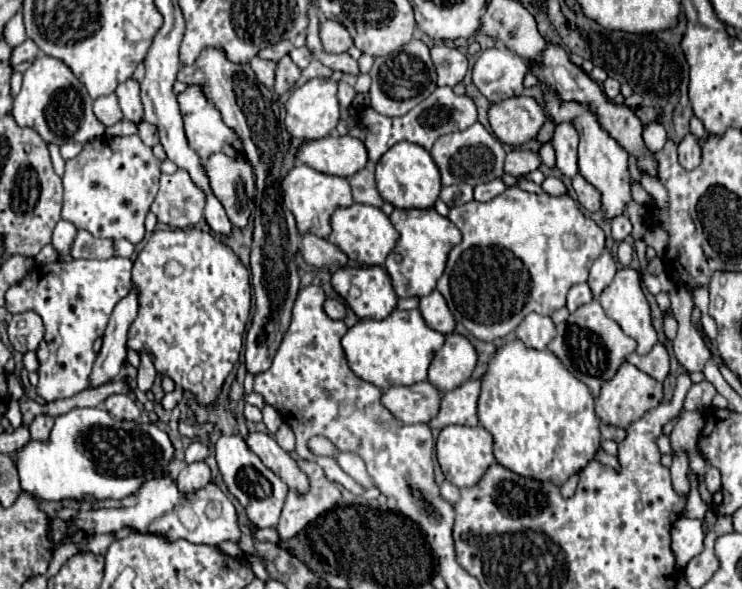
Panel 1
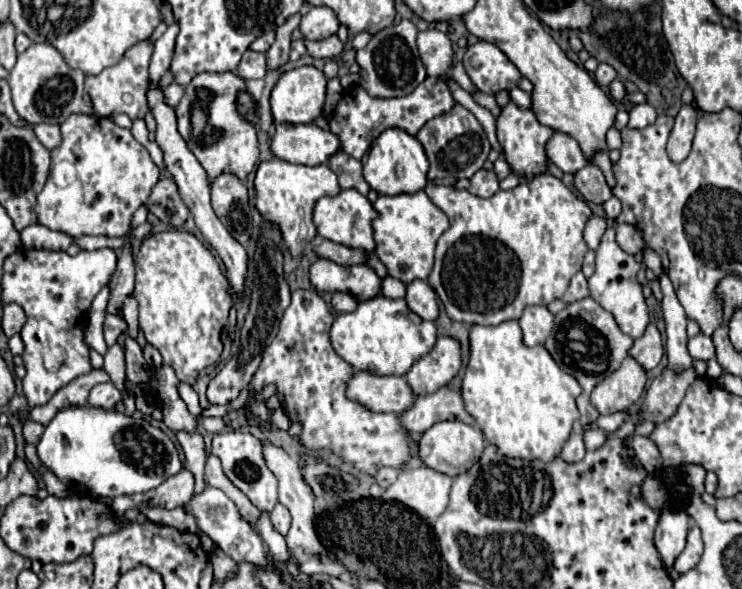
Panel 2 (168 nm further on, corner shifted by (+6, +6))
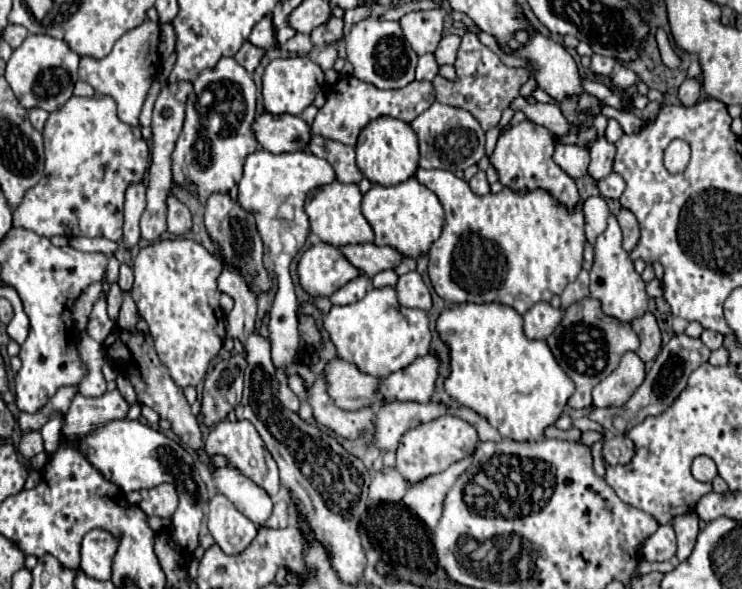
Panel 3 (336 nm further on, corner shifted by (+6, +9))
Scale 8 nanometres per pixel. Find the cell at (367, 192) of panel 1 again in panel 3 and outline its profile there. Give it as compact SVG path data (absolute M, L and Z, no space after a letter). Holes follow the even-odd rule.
M312 135L308 149L310 149L310 153L326 159L334 167L336 181L340 181L340 183L360 183L362 181L364 175L360 173L360 169L356 165L354 147L338 143L338 141L328 141L320 135Z

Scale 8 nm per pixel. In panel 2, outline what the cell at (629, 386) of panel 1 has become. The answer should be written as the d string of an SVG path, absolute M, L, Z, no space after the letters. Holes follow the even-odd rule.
M626 356L622 366L604 378L592 392L592 404L600 414L622 412L630 408L644 392L646 372L632 356Z

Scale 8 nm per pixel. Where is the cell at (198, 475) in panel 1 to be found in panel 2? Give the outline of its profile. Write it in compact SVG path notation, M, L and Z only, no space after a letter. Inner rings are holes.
M182 468L176 476L170 476L164 480L158 488L154 498L150 498L150 506L162 506L166 510L184 506L190 502L194 492L194 476L190 474L188 468Z

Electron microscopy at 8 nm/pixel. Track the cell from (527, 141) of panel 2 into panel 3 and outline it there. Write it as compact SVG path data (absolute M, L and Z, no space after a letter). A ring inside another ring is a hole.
M526 119L518 125L512 125L510 129L506 129L500 135L500 139L496 143L496 149L490 157L490 163L496 167L502 185L506 185L514 191L520 191L520 193L542 187L542 189L548 189L560 203L564 203L568 207L574 207L580 199L578 189L574 185L574 179L554 163L552 153L554 153L552 133L546 127L536 125L536 123Z

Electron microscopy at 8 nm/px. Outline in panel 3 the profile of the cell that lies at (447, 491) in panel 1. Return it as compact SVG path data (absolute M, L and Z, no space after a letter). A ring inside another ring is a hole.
M470 457L450 465L446 471L428 475L416 483L412 483L404 495L404 505L412 509L412 513L426 523L429 531L433 531L442 517L444 499L450 487L456 483L458 475L470 465Z

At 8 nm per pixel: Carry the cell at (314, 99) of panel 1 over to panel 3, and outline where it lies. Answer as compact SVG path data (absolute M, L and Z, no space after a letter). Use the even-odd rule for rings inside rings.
M290 57L290 59L274 59L262 77L262 97L264 107L272 115L300 115L306 107L314 103L316 93L324 83L324 71L308 57Z

